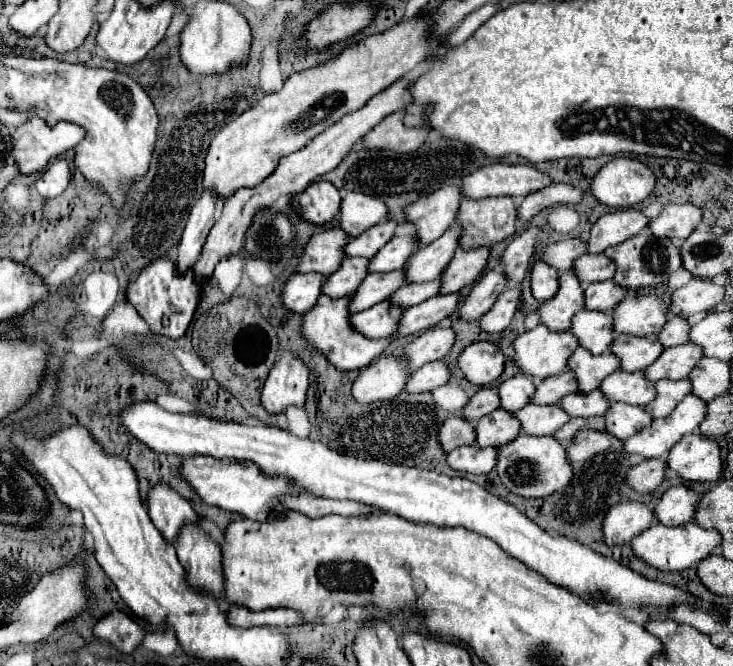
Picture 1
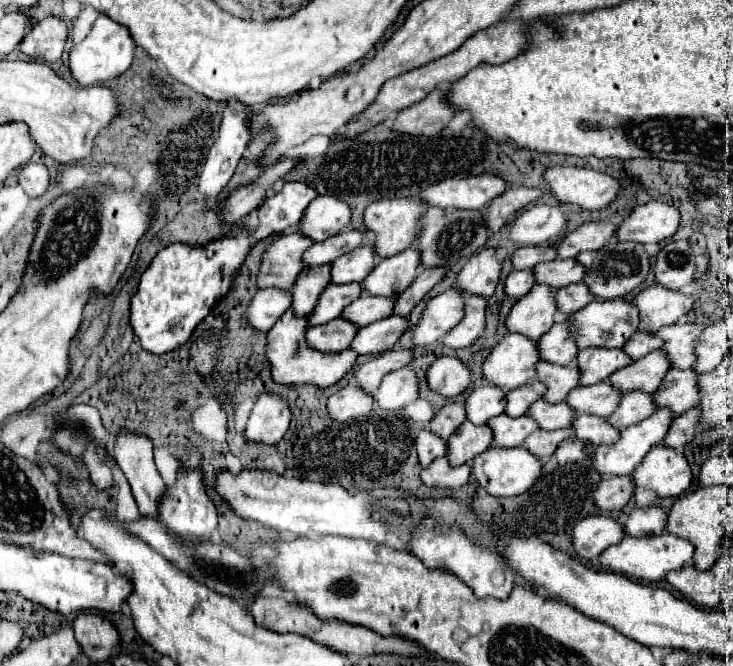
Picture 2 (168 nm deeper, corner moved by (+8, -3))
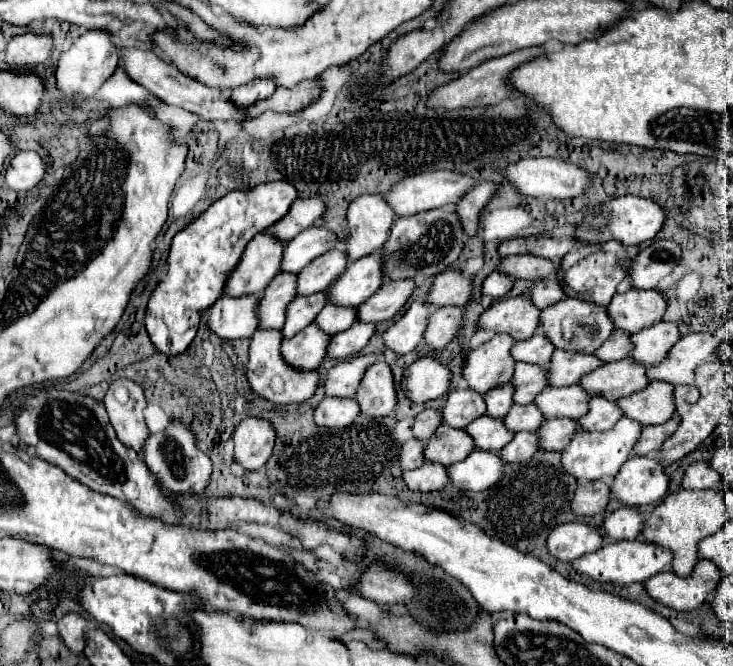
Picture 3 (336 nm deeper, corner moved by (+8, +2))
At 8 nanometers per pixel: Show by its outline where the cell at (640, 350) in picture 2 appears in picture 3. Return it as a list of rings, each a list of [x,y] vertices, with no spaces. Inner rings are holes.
[[[614,331],[592,355],[598,357],[602,363],[612,363],[612,361],[624,359],[630,349],[632,345],[628,345],[628,335],[624,335],[622,331]]]

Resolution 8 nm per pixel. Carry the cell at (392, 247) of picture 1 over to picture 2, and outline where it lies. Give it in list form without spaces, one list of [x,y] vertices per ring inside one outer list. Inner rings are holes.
[[[372,244],[356,248],[332,262],[332,284],[362,282],[368,270],[376,266],[376,250]]]

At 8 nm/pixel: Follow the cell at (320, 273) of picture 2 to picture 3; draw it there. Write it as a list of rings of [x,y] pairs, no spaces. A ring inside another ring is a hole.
[[[278,273],[258,301],[258,329],[282,329],[286,305],[296,297],[296,275]]]

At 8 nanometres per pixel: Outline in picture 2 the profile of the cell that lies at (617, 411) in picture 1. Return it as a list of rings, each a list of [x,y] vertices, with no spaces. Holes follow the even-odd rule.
[[[578,414],[572,428],[576,432],[576,438],[588,440],[596,446],[616,442],[616,438],[620,436],[620,430],[616,430],[614,426],[608,426],[608,422],[604,422],[604,418],[592,416],[592,414]]]

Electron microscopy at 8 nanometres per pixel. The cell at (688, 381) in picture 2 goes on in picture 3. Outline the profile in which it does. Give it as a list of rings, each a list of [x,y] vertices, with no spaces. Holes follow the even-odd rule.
[[[650,383],[646,389],[616,401],[624,417],[632,417],[640,425],[662,425],[672,417],[674,387],[670,383]]]

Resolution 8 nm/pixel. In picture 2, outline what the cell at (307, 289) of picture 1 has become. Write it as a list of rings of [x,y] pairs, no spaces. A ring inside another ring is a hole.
[[[262,288],[248,306],[248,324],[256,330],[268,332],[274,322],[290,308],[290,292],[276,288]]]

